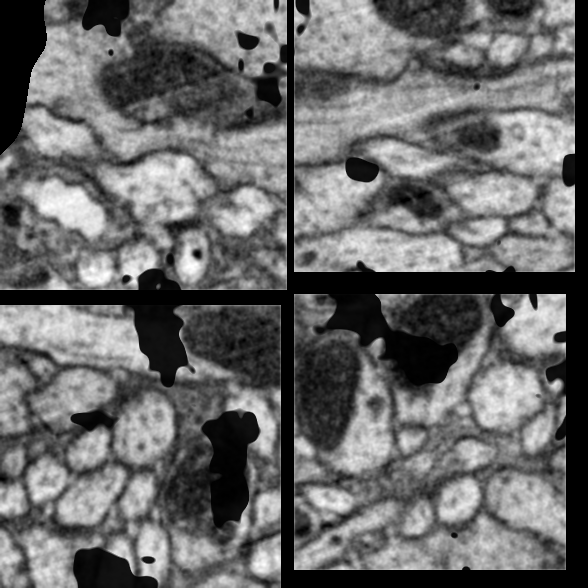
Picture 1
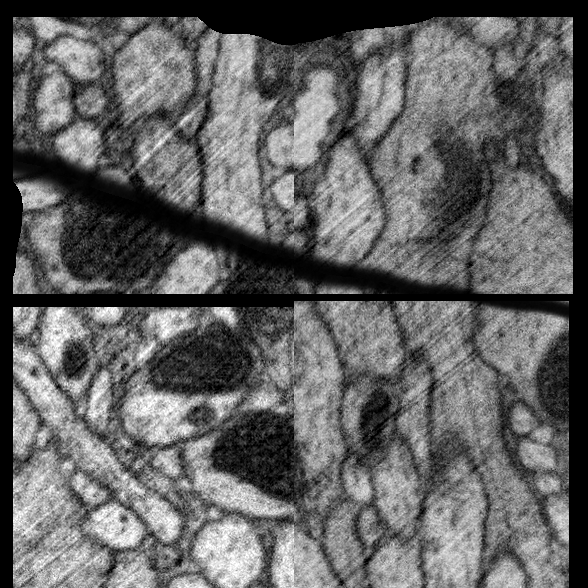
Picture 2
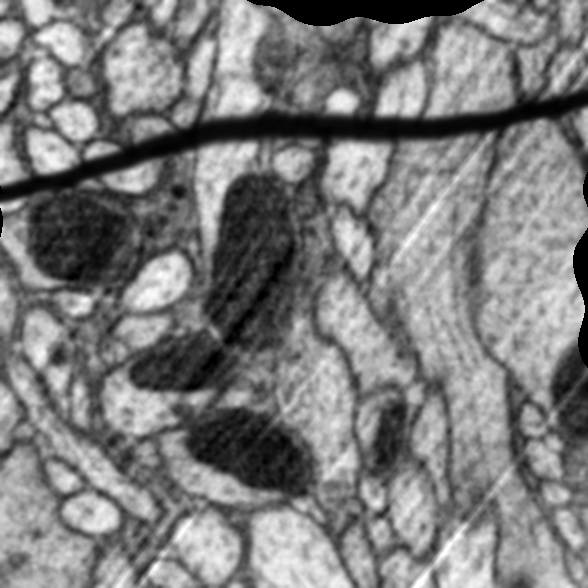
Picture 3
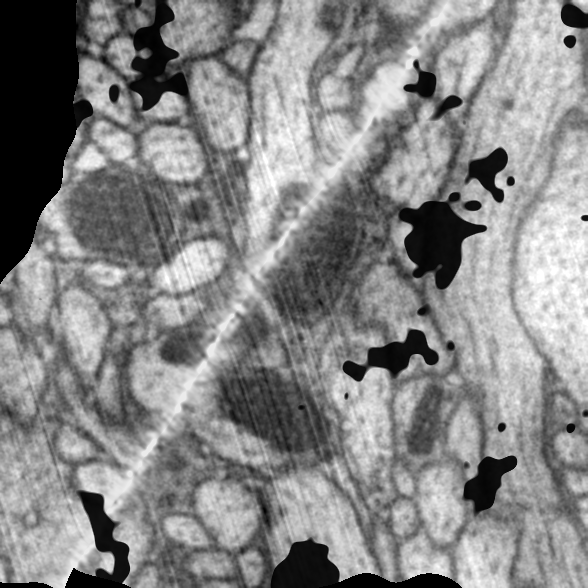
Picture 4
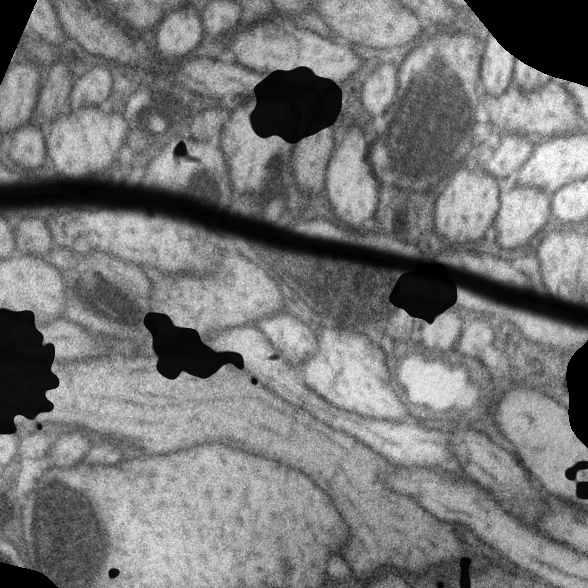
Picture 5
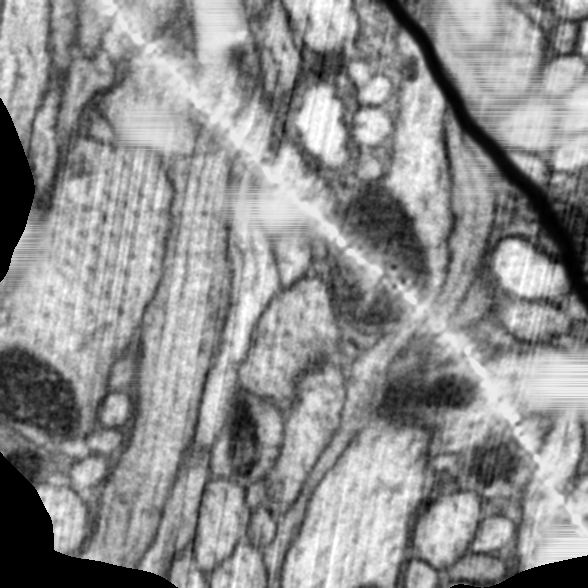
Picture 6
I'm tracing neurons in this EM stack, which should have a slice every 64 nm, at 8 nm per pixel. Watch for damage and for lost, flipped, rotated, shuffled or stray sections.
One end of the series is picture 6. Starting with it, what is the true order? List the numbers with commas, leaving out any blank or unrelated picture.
6, 5, 4, 3, 2, 1

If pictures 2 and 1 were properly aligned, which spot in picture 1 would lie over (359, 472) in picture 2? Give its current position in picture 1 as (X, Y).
(480, 227)

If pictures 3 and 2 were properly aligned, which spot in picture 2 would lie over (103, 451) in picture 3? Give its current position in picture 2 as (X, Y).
(120, 464)

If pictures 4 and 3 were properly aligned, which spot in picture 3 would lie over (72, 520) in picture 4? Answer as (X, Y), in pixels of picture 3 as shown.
(58, 557)

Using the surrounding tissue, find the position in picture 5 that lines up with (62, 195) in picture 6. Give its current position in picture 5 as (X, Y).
(254, 575)

